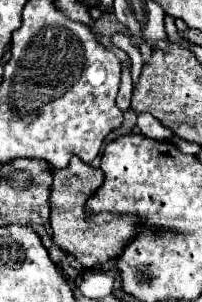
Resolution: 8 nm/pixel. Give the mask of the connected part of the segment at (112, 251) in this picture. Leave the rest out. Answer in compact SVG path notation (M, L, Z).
M71 158L67 168L51 168L51 178L53 184L49 190L49 224L53 230L55 246L75 256L75 260L81 262L83 268L97 268L119 256L121 248L135 236L137 222L129 216L115 216L105 212L95 216L85 214L85 200L103 184L103 172L81 162L81 158Z

